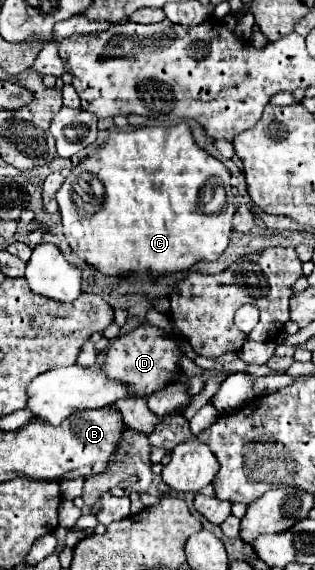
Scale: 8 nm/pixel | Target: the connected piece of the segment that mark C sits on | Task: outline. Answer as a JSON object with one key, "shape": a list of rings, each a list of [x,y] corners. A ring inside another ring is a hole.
{"shape":[[[185,122],[177,126],[111,130],[105,146],[93,156],[83,158],[57,192],[65,238],[81,262],[95,266],[107,276],[127,276],[131,272],[171,274],[189,270],[195,262],[215,260],[229,244],[231,216],[235,212],[229,178],[229,170],[195,142],[191,128]],[[217,190],[223,190],[225,198],[213,200]]]}

